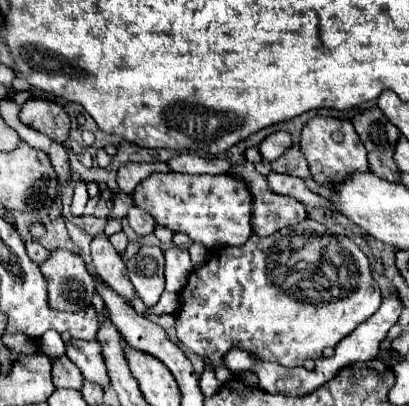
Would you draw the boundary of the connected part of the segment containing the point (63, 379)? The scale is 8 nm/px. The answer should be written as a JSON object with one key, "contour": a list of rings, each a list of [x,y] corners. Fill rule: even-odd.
{"contour":[[[61,356],[57,360],[51,360],[51,374],[53,374],[53,386],[55,388],[75,388],[79,390],[81,388],[81,372],[79,368],[67,358],[67,356]]]}

